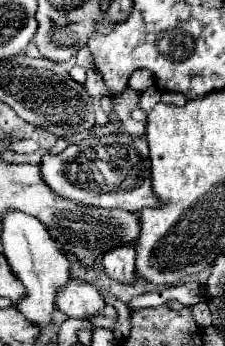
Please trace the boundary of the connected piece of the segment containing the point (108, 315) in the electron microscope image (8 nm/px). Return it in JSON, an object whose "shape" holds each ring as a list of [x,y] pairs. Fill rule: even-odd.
{"shape":[[[107,305],[105,309],[103,309],[103,313],[101,315],[95,315],[93,319],[89,319],[95,327],[107,327],[107,329],[113,329],[115,325],[117,325],[117,311],[115,311],[115,307],[111,307],[111,305]]]}

